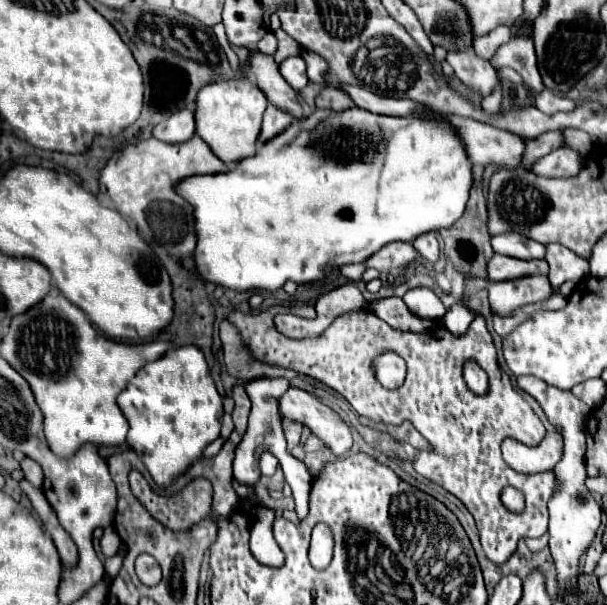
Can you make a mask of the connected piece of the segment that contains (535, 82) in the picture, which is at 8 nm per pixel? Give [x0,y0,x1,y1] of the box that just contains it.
[490,35,544,93]

